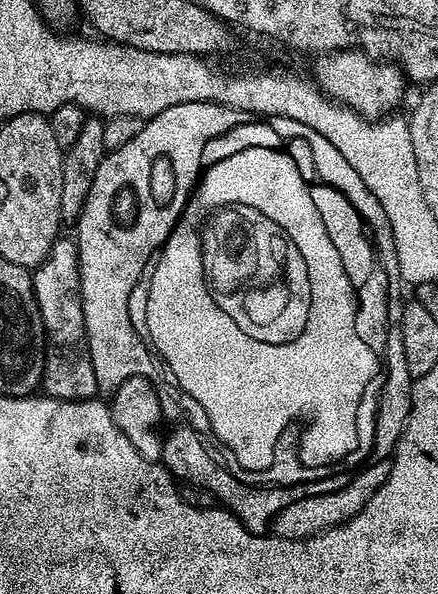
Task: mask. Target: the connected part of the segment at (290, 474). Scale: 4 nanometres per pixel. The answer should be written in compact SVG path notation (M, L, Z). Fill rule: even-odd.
M244 149L242 153L207 168L189 195L187 205L180 212L175 229L147 272L148 292L144 300L140 304L137 302L134 307L132 324L136 326L136 332L144 344L150 349L154 348L162 363L164 358L168 366L164 379L175 392L176 402L187 422L211 444L228 472L243 483L305 485L315 479L324 479L327 475L336 475L347 467L359 468L370 455L372 436L364 433L360 439L360 427L356 422L360 419L360 402L364 399L364 390L371 385L376 373L379 374L380 359L377 348L370 346L362 332L353 328L352 295L349 294L348 283L340 274L339 259L332 250L330 238L327 237L326 228L322 225L308 190L309 184L304 183L299 165L284 149Z

